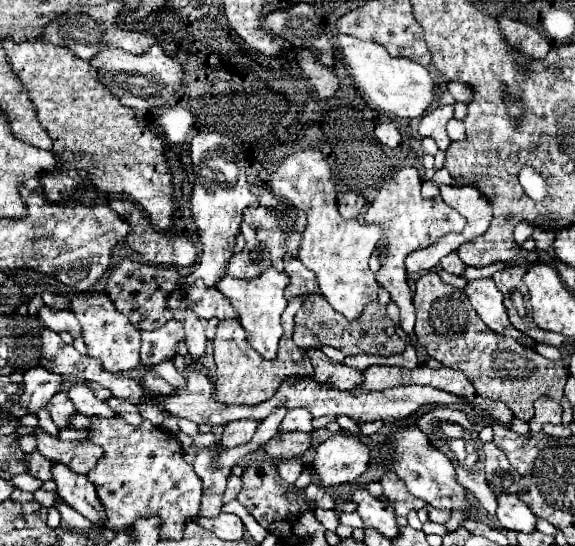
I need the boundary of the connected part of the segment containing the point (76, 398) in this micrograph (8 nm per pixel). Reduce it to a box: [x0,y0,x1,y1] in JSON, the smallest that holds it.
[68,384,114,418]

